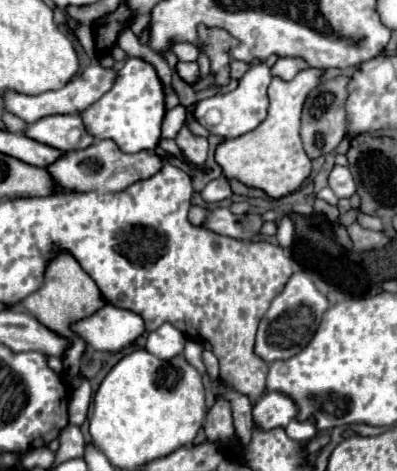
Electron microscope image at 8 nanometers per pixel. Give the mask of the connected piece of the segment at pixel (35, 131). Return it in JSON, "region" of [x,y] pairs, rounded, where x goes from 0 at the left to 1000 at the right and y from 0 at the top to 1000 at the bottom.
{"region":[[[121,244],[116,253],[76,261],[60,287],[151,321],[202,321],[237,304],[237,291],[217,282],[202,244]]]}

